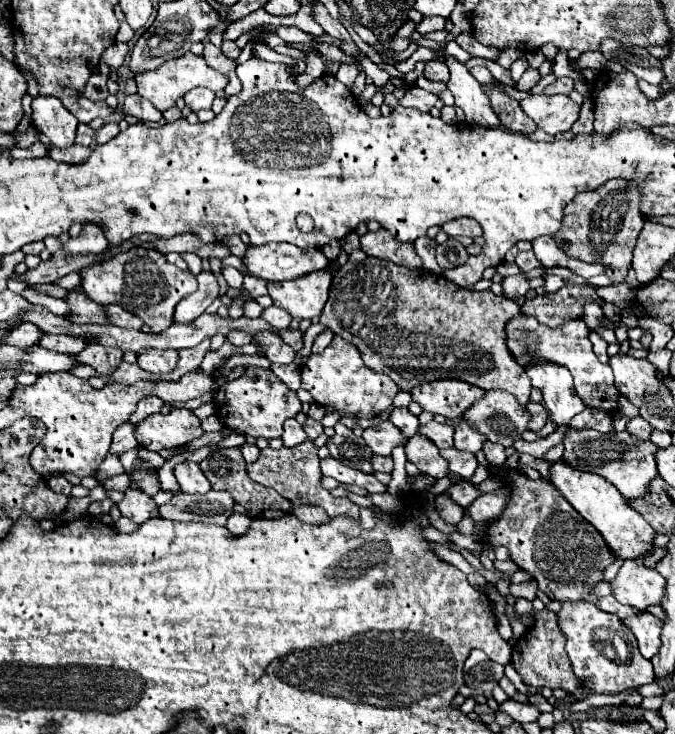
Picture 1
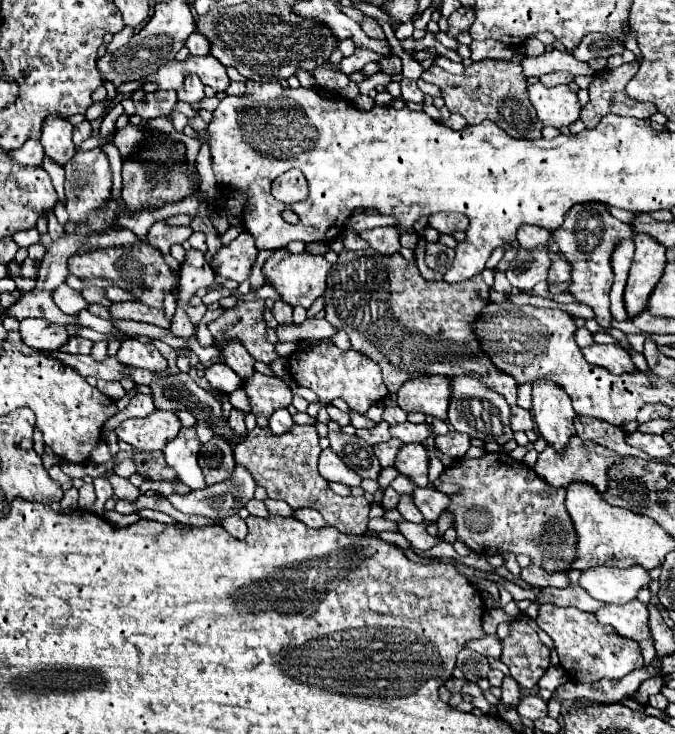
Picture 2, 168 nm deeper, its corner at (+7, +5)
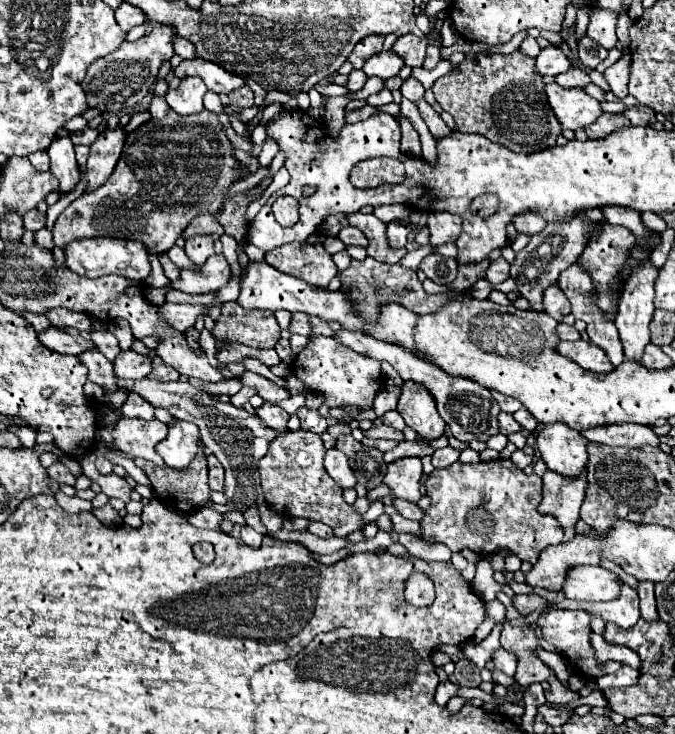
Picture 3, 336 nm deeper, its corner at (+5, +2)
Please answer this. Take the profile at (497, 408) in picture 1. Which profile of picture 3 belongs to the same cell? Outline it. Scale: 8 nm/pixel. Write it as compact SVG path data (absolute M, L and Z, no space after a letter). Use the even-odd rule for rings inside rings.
M340 328L334 334L334 340L348 346L348 348L352 348L354 352L366 354L366 356L376 358L380 362L386 360L388 364L392 364L398 370L398 374L404 380L422 382L432 392L432 396L436 400L436 406L438 406L438 412L444 418L444 422L448 424L452 436L458 438L460 442L470 442L470 440L486 442L490 436L500 434L500 428L498 428L500 406L498 406L498 402L494 402L490 390L486 390L484 386L478 386L478 382L470 382L466 378L450 378L450 374L446 374L444 370L438 370L438 366L416 358L408 350L402 350L400 346L390 346L386 342L378 342L376 338L370 338L366 334L358 334L356 330L342 330Z

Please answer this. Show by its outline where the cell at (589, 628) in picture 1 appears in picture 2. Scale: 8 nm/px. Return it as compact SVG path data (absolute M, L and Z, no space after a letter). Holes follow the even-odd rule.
M540 607L536 623L542 631L546 631L558 651L560 665L568 673L572 681L578 683L594 683L600 679L620 679L634 669L644 667L640 645L632 639L616 635L612 627L602 625L594 613L580 611L576 607Z

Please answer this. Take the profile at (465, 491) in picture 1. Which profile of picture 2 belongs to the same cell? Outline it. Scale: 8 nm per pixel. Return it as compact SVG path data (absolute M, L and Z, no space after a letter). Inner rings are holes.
M434 487L414 489L412 499L414 499L414 505L418 507L418 511L422 513L424 521L436 521L440 517L442 509L446 509L446 505L448 505L448 495L436 491Z

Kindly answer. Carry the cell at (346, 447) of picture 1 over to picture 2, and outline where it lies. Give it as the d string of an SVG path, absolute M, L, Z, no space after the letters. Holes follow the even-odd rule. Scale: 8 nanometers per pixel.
M330 431L328 433L332 451L350 467L354 469L362 479L378 479L380 477L380 463L378 457L372 451L372 445L368 445L364 439L356 435L346 435L342 431Z

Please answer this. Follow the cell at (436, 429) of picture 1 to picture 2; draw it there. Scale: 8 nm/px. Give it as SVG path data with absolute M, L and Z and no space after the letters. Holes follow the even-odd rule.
M406 421L406 423L390 427L390 435L394 439L400 439L402 443L422 443L430 433L432 433L432 429L426 423L414 425L414 423Z

